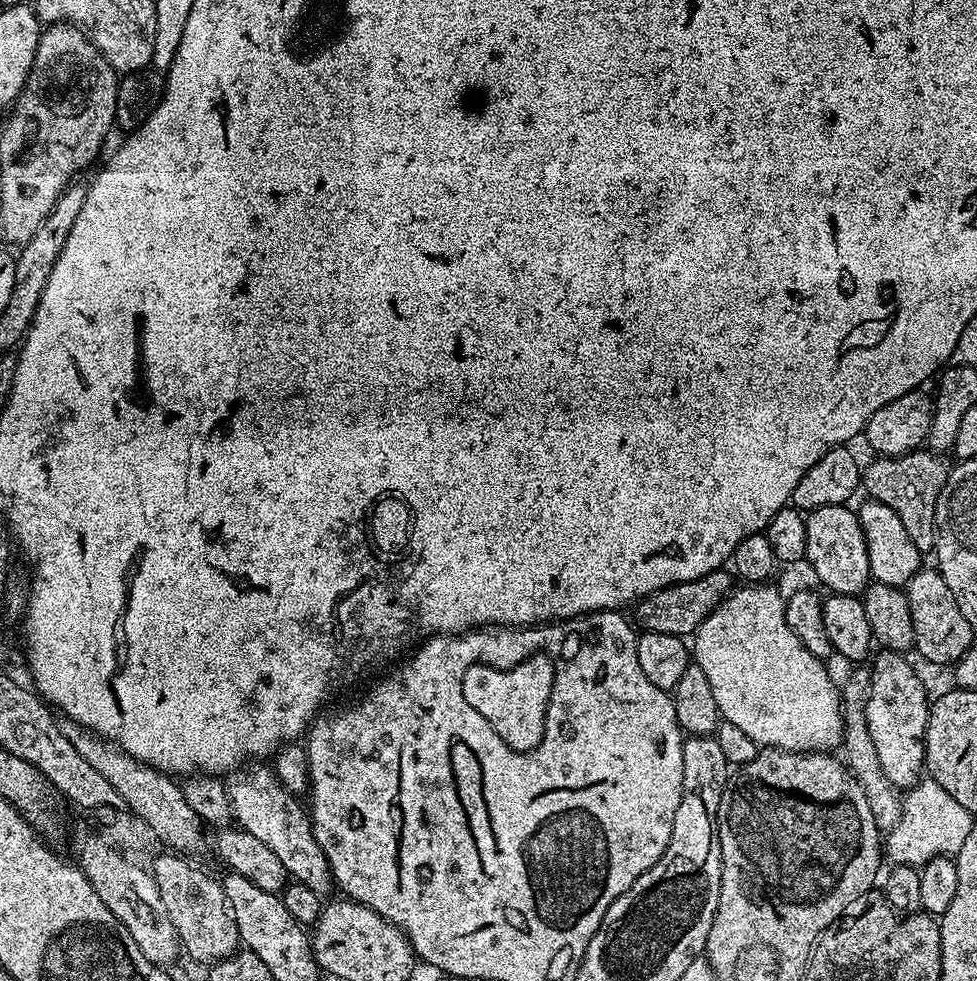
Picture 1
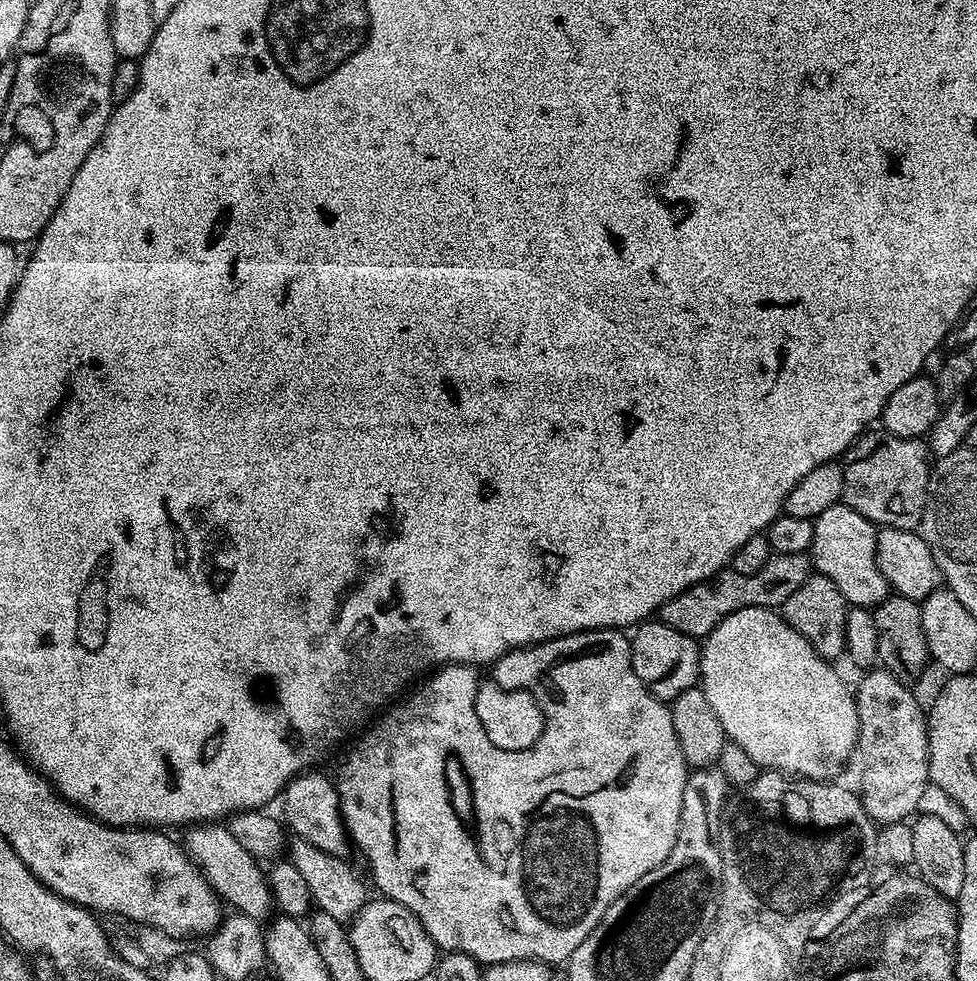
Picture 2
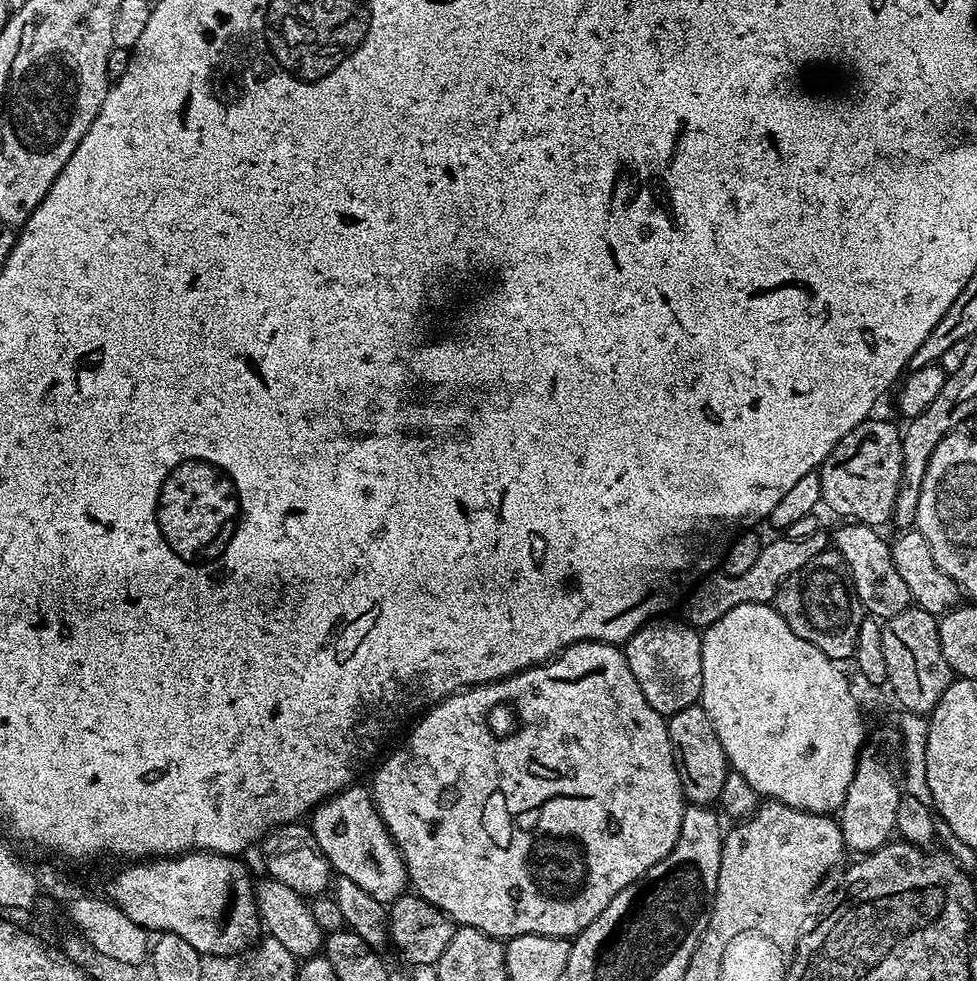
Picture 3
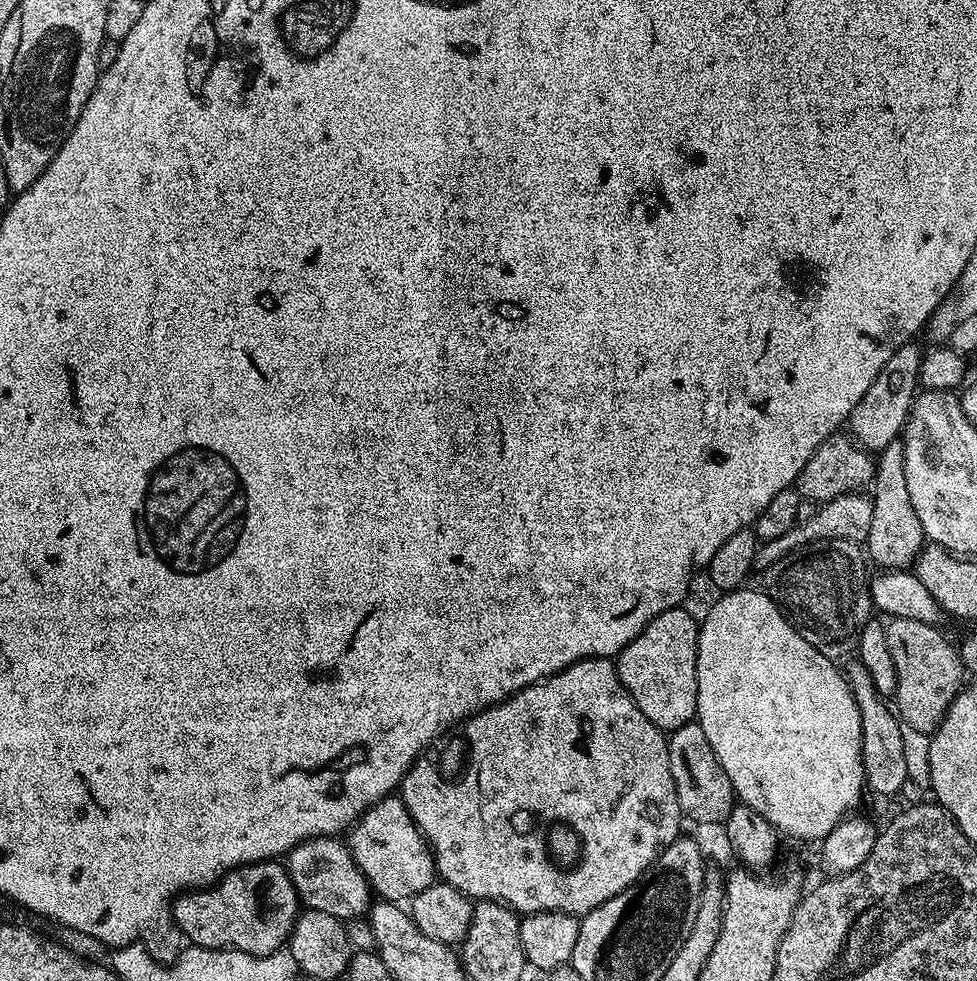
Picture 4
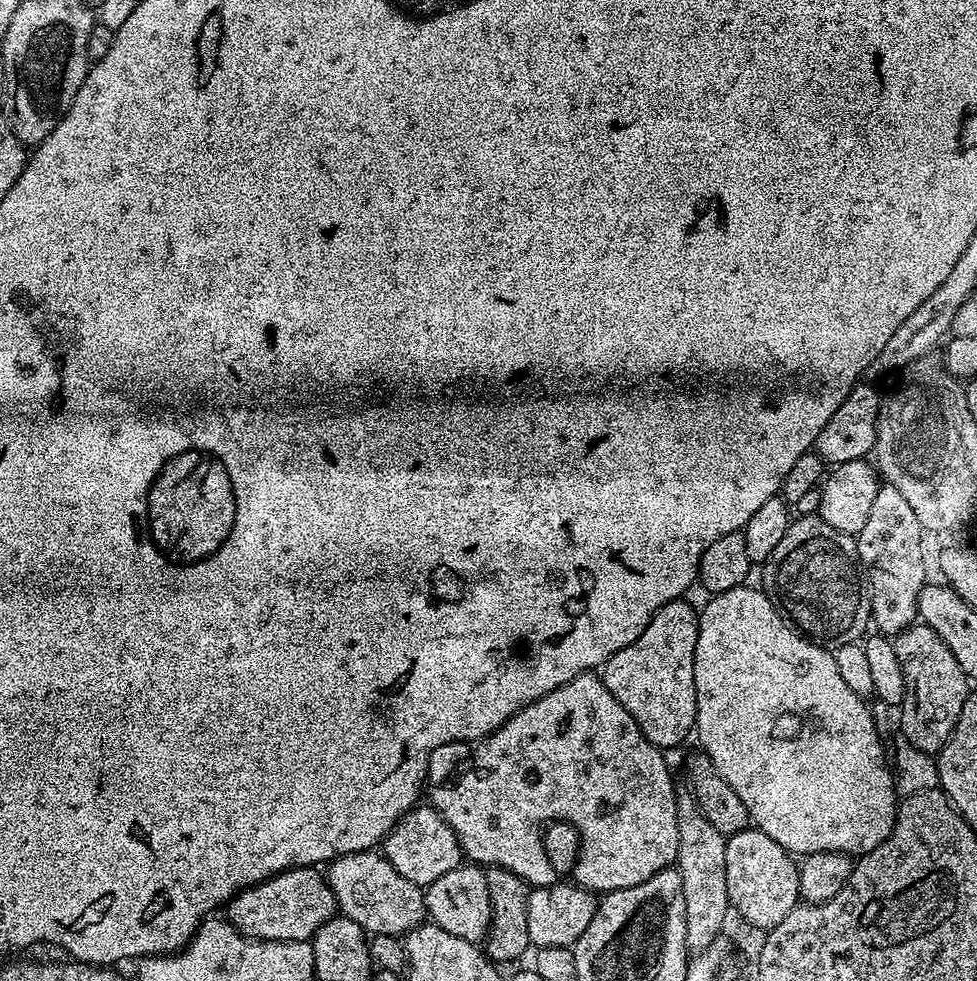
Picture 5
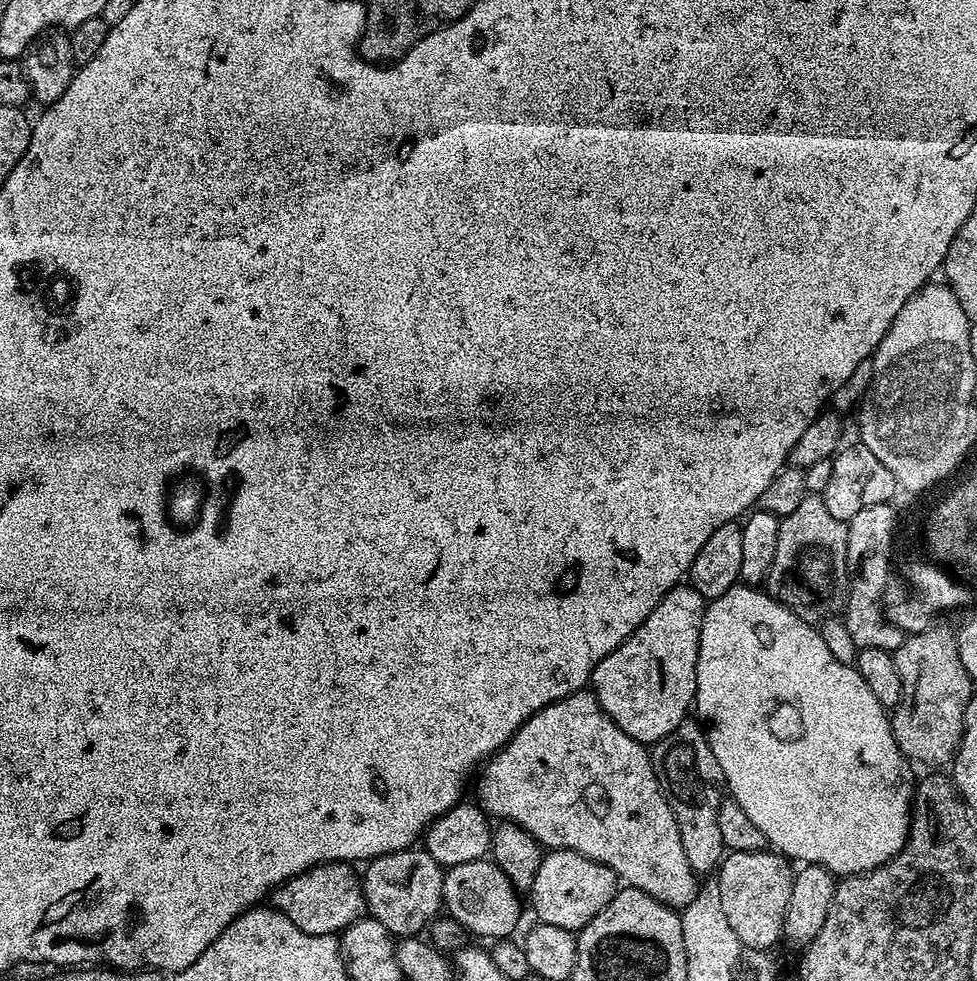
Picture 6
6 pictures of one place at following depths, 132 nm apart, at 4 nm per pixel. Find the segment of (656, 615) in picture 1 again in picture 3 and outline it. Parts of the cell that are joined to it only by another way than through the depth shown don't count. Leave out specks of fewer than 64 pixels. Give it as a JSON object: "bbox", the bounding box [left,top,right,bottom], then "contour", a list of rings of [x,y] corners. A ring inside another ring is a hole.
{"bbox":[682,530,830,630],"contour":[[[819,530],[810,534],[809,537],[797,540],[782,538],[782,540],[772,540],[769,544],[767,541],[760,549],[758,562],[754,562],[754,566],[750,566],[750,570],[746,570],[746,574],[731,576],[722,570],[713,570],[707,573],[696,581],[683,601],[682,609],[684,608],[685,614],[688,615],[685,616],[687,623],[697,630],[703,630],[709,628],[714,622],[718,622],[718,618],[722,618],[722,614],[730,614],[730,610],[734,610],[734,606],[772,604],[782,582],[786,582],[786,578],[790,578],[790,574],[794,574],[794,570],[802,570],[802,566],[806,566],[806,562],[810,562],[810,558],[814,558],[814,554],[829,551],[830,536],[829,533],[827,536],[825,532]]]}

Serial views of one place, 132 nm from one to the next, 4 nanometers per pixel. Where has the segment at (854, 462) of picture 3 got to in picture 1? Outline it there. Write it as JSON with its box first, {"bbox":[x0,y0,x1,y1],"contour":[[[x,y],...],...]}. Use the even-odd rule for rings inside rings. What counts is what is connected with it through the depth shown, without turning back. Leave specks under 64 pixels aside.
{"bbox":[862,450,950,554],"contour":[[[917,450],[901,456],[873,459],[873,464],[869,468],[867,465],[862,472],[863,491],[868,491],[871,499],[890,506],[890,510],[902,518],[902,526],[906,526],[910,542],[914,542],[922,554],[931,553],[936,547],[936,503],[950,467],[949,461],[944,459],[943,455],[931,450]]]}

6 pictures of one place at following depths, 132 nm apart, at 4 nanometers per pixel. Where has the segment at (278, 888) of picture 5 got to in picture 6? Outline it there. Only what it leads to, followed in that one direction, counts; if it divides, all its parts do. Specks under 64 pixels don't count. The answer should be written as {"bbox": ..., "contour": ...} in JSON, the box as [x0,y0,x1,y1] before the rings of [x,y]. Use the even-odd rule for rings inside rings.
{"bbox":[275,862,365,936],"contour":[[[348,862],[318,864],[309,872],[298,874],[281,884],[275,893],[275,907],[298,930],[306,930],[306,934],[322,934],[330,936],[350,927],[354,921],[365,915],[364,885],[358,872]]]}

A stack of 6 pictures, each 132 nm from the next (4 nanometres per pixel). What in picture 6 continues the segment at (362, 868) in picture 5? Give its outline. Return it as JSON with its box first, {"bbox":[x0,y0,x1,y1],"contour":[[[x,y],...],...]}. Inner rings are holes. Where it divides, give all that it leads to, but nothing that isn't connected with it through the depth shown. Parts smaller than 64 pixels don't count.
{"bbox":[362,847,445,937],"contour":[[[423,847],[378,856],[362,872],[364,902],[371,919],[382,922],[393,937],[420,936],[437,919],[444,902],[445,869]]]}

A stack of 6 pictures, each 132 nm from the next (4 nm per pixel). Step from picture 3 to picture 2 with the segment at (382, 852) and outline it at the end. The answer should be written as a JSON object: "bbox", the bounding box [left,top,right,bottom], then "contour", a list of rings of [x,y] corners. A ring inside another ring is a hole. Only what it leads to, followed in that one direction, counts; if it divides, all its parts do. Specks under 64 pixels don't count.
{"bbox":[282,770,350,857],"contour":[[[320,770],[301,772],[285,786],[282,793],[283,800],[282,820],[293,837],[310,842],[310,846],[318,846],[318,850],[326,850],[326,854],[342,857],[349,855],[350,837],[344,824],[344,815],[340,812],[340,796],[331,779],[328,781]]]}

